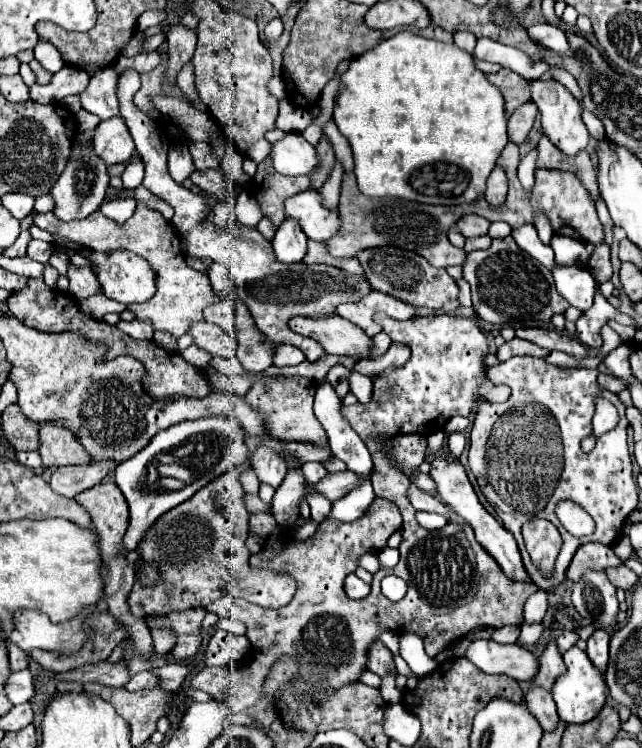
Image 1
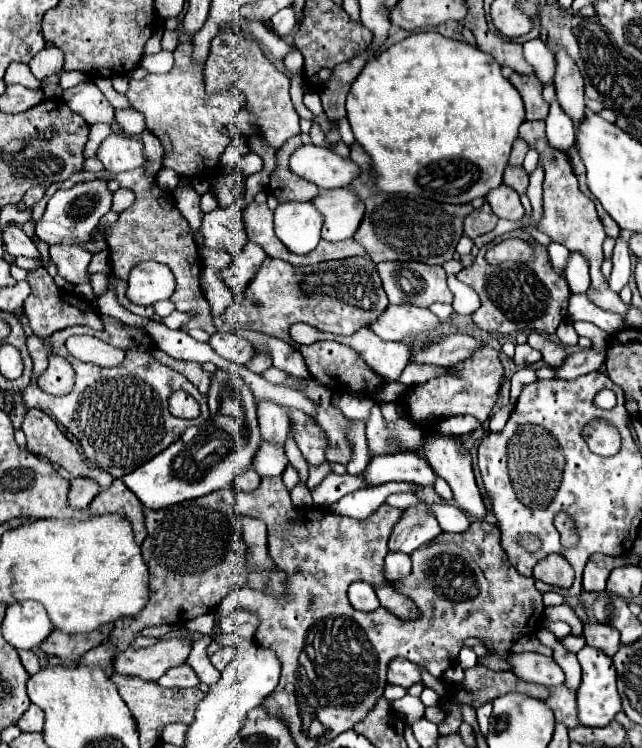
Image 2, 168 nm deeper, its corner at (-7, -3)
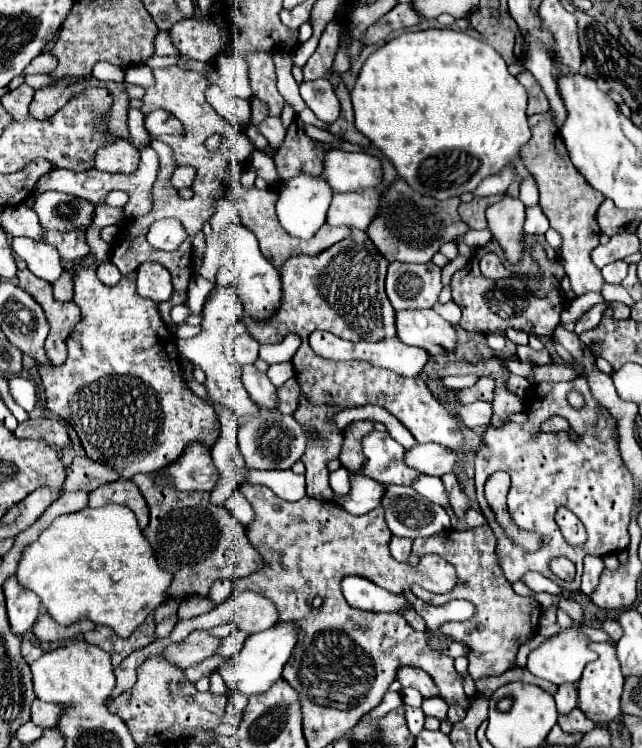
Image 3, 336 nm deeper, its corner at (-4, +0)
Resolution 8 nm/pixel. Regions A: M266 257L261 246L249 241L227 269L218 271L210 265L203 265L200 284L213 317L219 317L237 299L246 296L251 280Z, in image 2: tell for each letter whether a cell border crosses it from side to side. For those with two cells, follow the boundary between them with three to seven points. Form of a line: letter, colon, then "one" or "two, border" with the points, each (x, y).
A: two, border (221, 271), (221, 279), (237, 298)

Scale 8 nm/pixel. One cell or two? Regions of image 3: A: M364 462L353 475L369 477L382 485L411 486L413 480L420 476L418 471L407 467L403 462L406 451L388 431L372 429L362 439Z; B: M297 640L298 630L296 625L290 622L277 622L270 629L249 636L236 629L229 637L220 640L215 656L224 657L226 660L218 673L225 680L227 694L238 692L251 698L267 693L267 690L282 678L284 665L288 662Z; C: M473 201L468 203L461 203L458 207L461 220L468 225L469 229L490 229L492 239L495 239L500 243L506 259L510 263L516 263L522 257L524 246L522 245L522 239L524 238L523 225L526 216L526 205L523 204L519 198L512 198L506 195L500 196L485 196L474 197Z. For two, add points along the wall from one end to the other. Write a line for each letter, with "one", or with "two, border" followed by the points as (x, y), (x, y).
A: one
B: two, border (248, 636), (240, 649), (226, 660)
C: two, border (501, 197), (485, 210), (488, 226)

